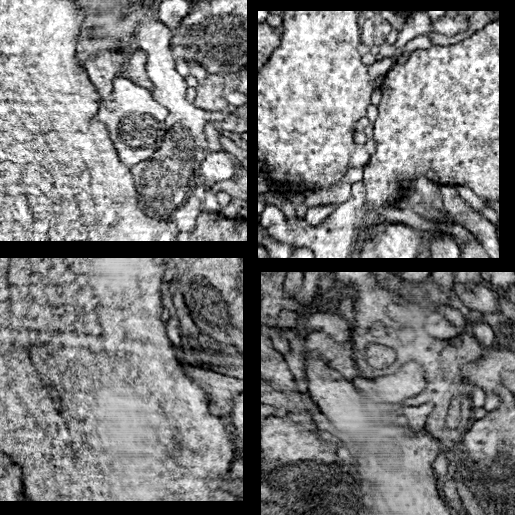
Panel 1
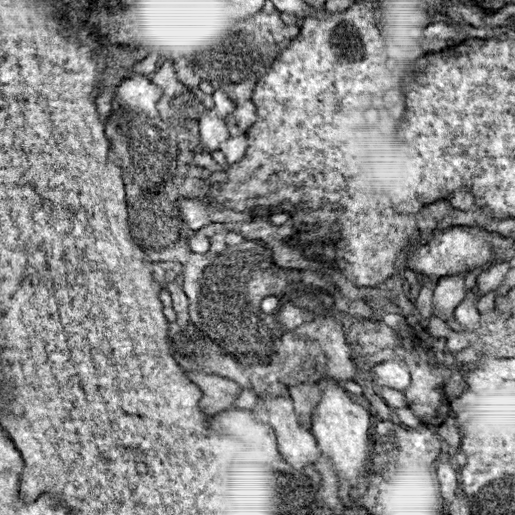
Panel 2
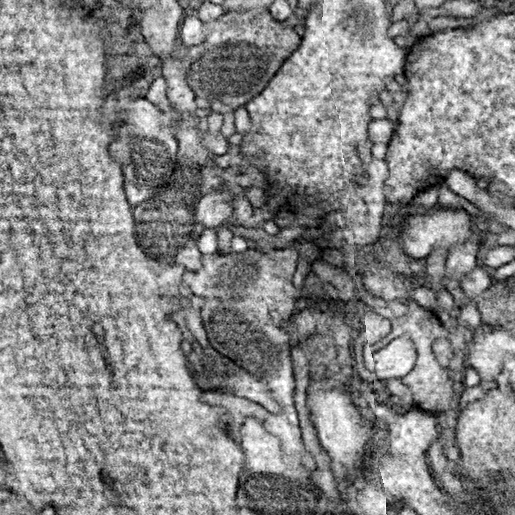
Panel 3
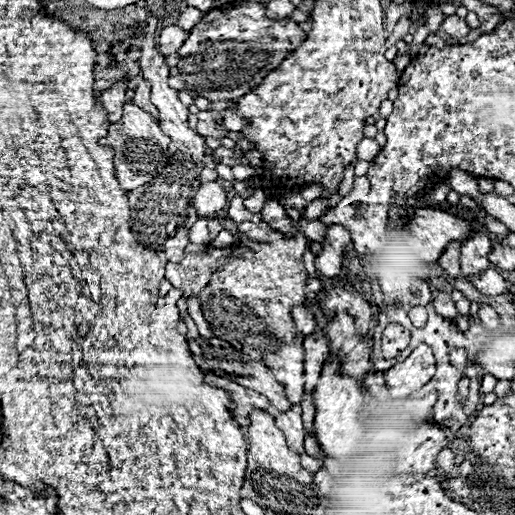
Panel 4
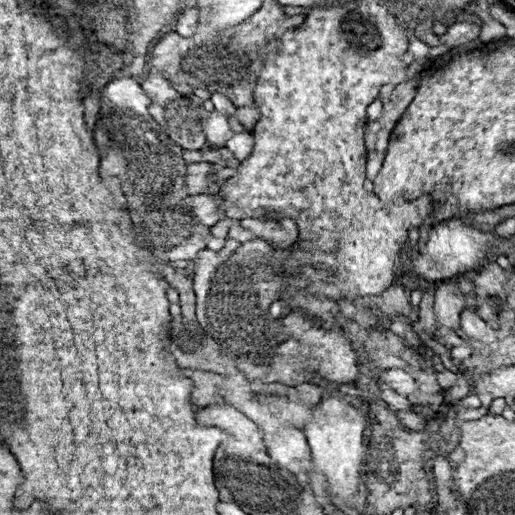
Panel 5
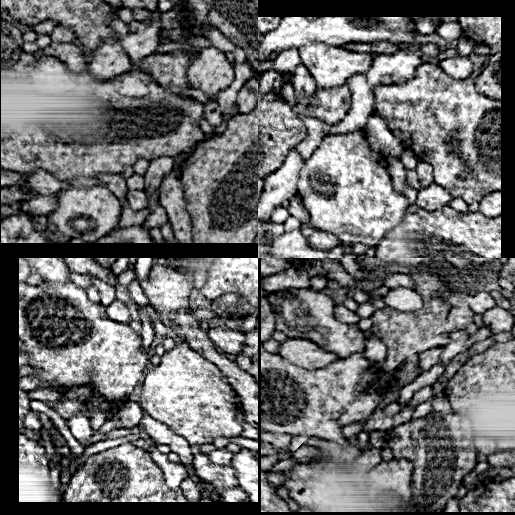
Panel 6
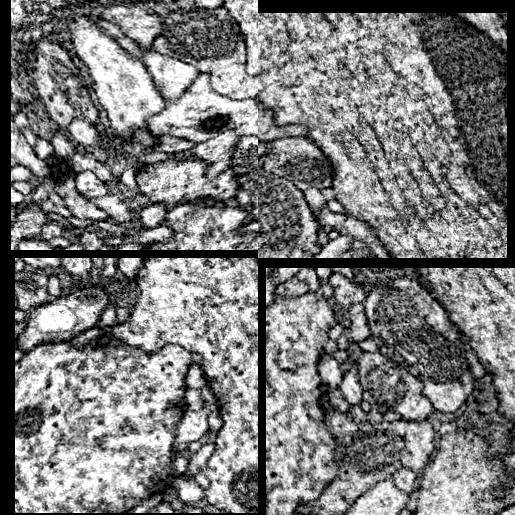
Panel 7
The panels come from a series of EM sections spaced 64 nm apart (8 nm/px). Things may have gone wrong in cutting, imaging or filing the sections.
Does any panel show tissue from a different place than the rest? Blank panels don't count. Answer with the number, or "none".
6

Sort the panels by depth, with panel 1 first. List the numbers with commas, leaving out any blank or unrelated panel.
1, 4, 3, 2, 5, 7

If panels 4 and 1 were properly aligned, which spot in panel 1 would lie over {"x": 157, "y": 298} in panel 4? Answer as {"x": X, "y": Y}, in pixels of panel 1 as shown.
{"x": 163, "y": 270}

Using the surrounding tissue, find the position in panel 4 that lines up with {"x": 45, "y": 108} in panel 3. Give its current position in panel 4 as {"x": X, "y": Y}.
{"x": 34, "y": 113}

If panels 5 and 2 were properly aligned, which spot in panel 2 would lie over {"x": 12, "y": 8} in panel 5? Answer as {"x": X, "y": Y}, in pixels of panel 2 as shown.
{"x": 23, "y": 23}

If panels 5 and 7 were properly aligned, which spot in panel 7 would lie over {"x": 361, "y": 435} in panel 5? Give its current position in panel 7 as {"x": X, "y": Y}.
{"x": 109, "y": 116}

